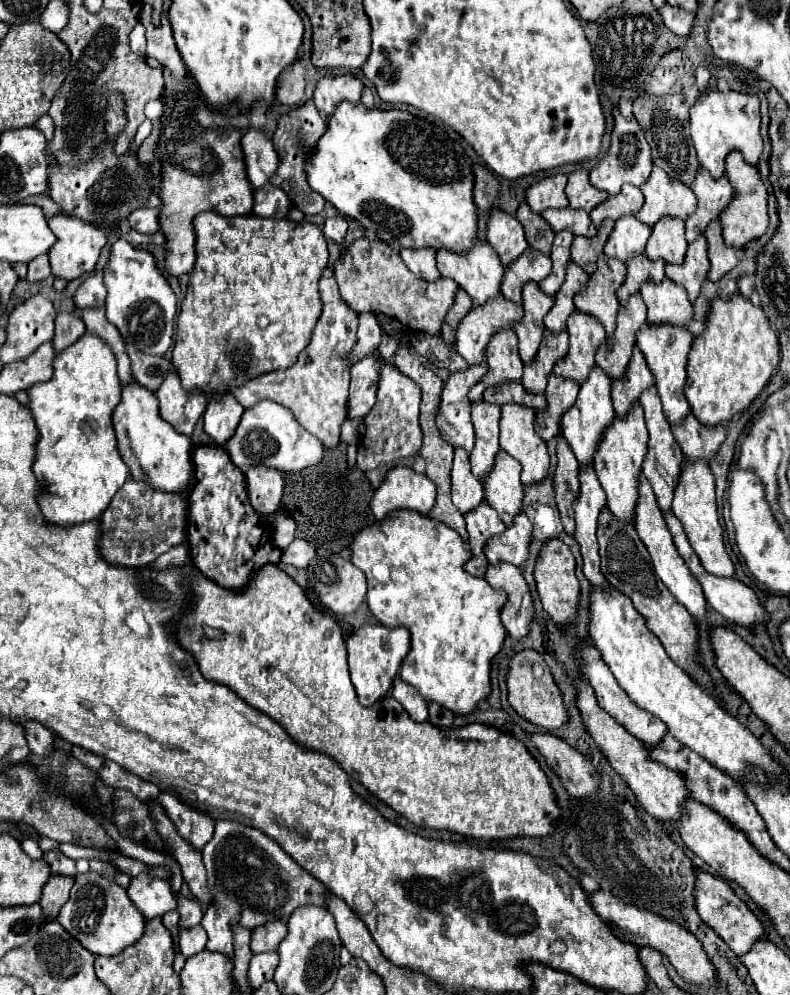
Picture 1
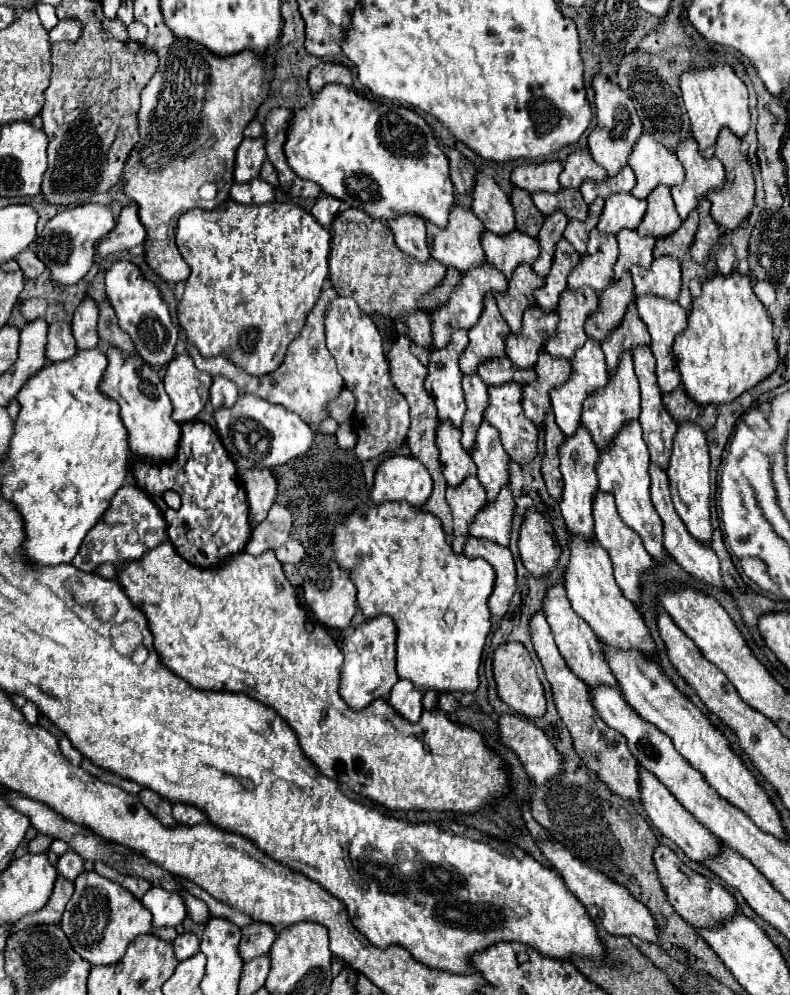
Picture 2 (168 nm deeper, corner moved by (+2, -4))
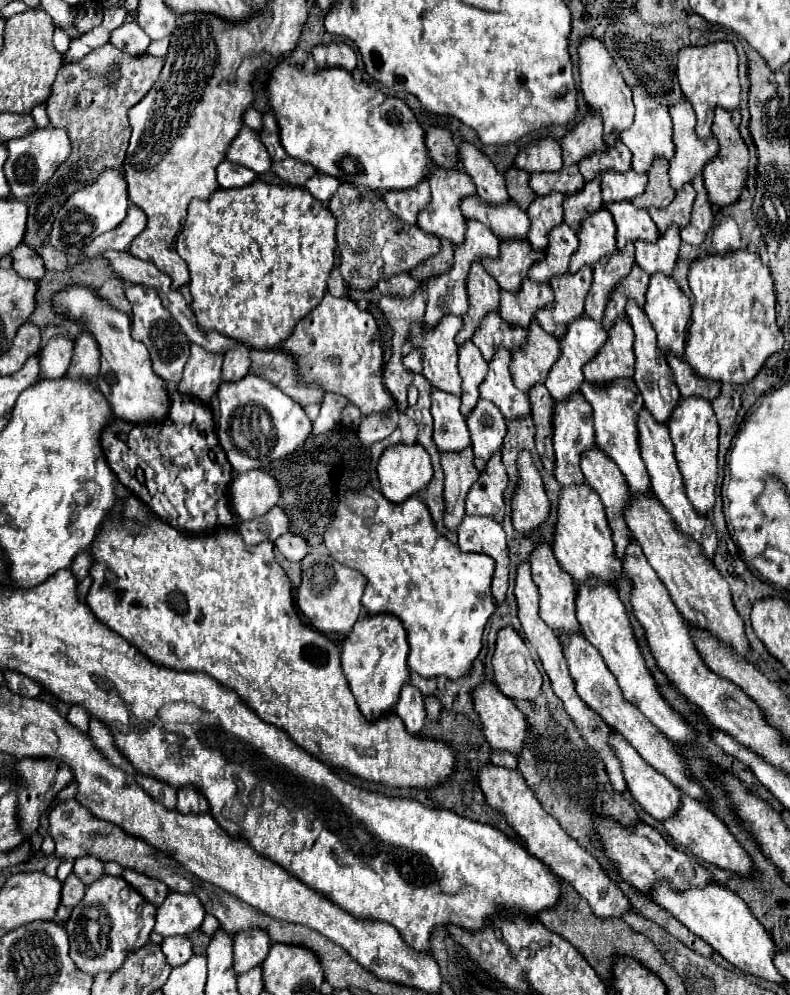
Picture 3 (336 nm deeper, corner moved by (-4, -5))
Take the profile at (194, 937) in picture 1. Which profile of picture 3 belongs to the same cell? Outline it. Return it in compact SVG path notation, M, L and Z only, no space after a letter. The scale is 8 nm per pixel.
M166 937L160 947L170 967L178 967L192 957L192 943L188 937Z

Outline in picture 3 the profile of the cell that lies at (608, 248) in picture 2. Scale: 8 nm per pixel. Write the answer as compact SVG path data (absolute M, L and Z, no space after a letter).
M604 207L596 213L588 213L576 233L580 245L572 255L570 273L576 273L584 265L594 265L600 257L616 249L616 225Z

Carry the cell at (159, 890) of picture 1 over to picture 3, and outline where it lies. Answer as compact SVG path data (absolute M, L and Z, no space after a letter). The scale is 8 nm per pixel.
M168 893L166 901L158 907L156 927L158 935L190 935L202 925L204 909L194 895Z

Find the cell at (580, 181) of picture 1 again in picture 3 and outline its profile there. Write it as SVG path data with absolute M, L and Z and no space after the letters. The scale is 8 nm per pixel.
M592 109L586 113L586 117L572 127L562 139L560 147L564 153L564 165L578 163L582 157L594 153L594 151L604 151L604 137L602 137L602 121L592 113Z

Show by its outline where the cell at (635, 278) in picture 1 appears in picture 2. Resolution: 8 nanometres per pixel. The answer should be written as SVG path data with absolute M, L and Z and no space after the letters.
M622 230L618 234L620 244L620 256L618 264L614 264L614 278L618 280L624 272L628 272L632 266L650 268L652 264L652 250L654 250L654 238L642 238L638 232Z

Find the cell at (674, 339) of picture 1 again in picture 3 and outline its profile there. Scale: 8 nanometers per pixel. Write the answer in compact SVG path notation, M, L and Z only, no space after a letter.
M664 273L650 275L650 285L646 293L646 305L644 311L648 319L652 321L656 333L658 333L658 347L662 353L676 353L678 357L684 355L684 339L686 339L686 327L690 321L690 299L680 291L674 277L668 277Z

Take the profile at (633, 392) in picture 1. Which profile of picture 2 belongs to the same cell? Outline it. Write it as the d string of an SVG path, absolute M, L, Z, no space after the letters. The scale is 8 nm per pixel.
M632 302L620 328L616 328L602 344L602 352L606 356L606 368L608 374L612 374L618 368L622 352L632 352L638 346L648 346L650 344L650 334L642 320L638 318L636 304Z

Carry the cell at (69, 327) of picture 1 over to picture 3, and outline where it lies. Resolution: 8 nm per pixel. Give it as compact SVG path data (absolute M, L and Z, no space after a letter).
M54 337L40 351L40 377L38 379L60 379L66 375L74 351L74 343L68 337Z

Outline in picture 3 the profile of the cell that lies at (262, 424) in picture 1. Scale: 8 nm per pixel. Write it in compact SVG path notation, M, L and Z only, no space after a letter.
M248 373L240 381L224 381L216 395L220 401L216 437L236 473L260 469L274 459L286 457L310 437L312 423L300 403L292 401L292 397L282 393L276 385L260 375Z

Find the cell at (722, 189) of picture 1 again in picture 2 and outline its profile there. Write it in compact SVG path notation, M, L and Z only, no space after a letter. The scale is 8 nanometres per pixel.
M692 138L680 140L676 154L686 170L686 182L682 186L674 186L672 198L676 202L680 220L684 222L686 216L698 208L700 198L708 198L710 192L716 192L724 186L726 172L718 158L706 160Z

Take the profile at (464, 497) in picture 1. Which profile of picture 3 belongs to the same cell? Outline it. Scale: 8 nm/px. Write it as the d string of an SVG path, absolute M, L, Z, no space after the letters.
M432 387L434 443L440 451L462 451L472 445L466 421L460 413L460 399L452 393Z

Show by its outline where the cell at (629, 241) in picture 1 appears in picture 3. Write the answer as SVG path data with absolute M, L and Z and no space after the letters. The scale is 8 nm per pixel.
M606 169L602 173L604 203L632 199L634 195L640 195L646 187L646 181L648 181L648 175L636 173L634 169L628 169L628 173L616 173L614 169Z

